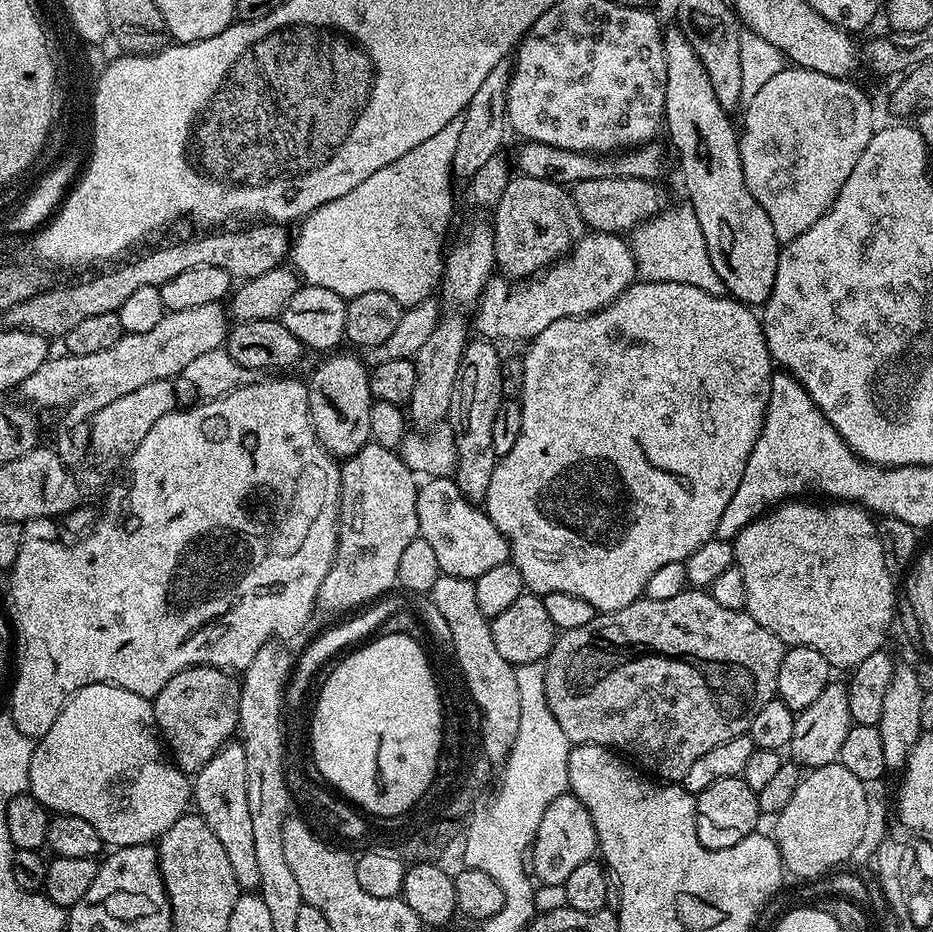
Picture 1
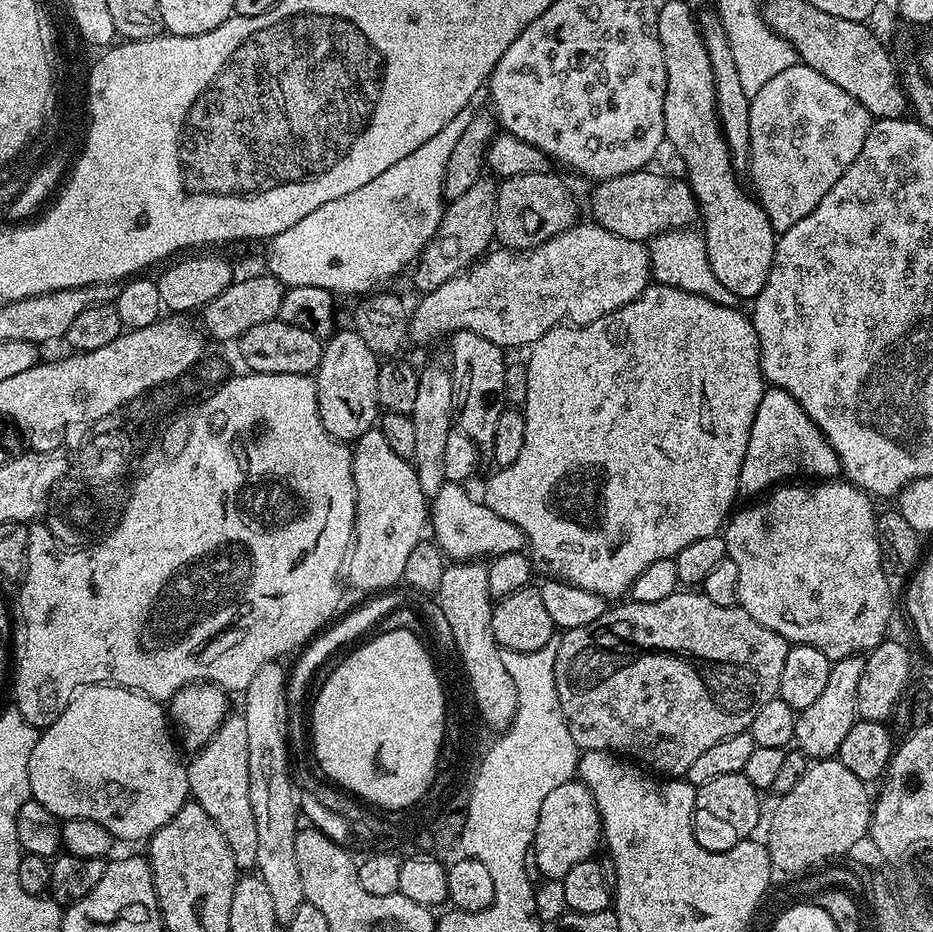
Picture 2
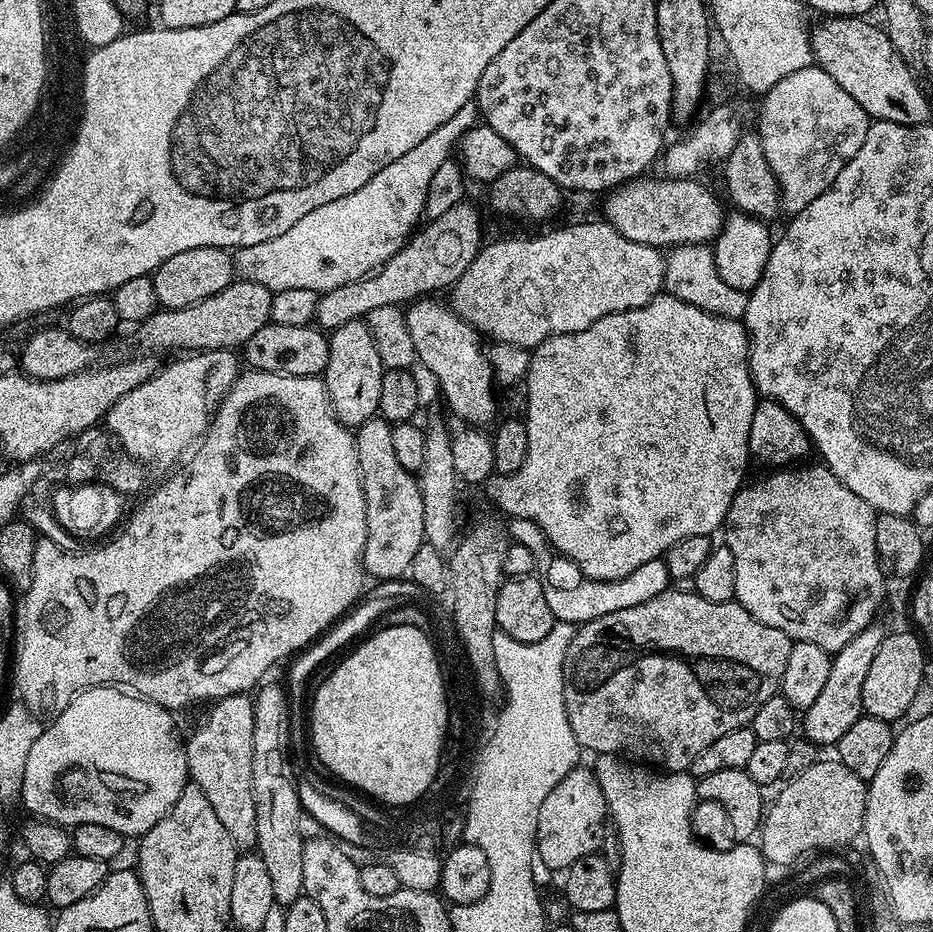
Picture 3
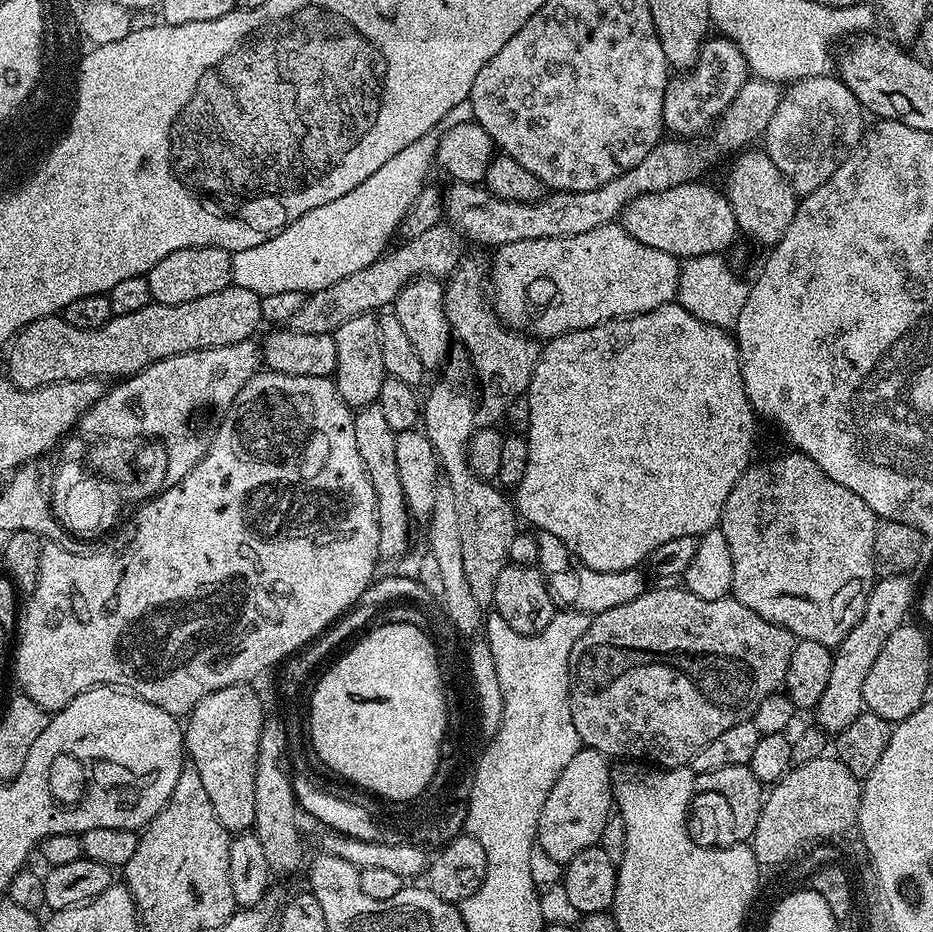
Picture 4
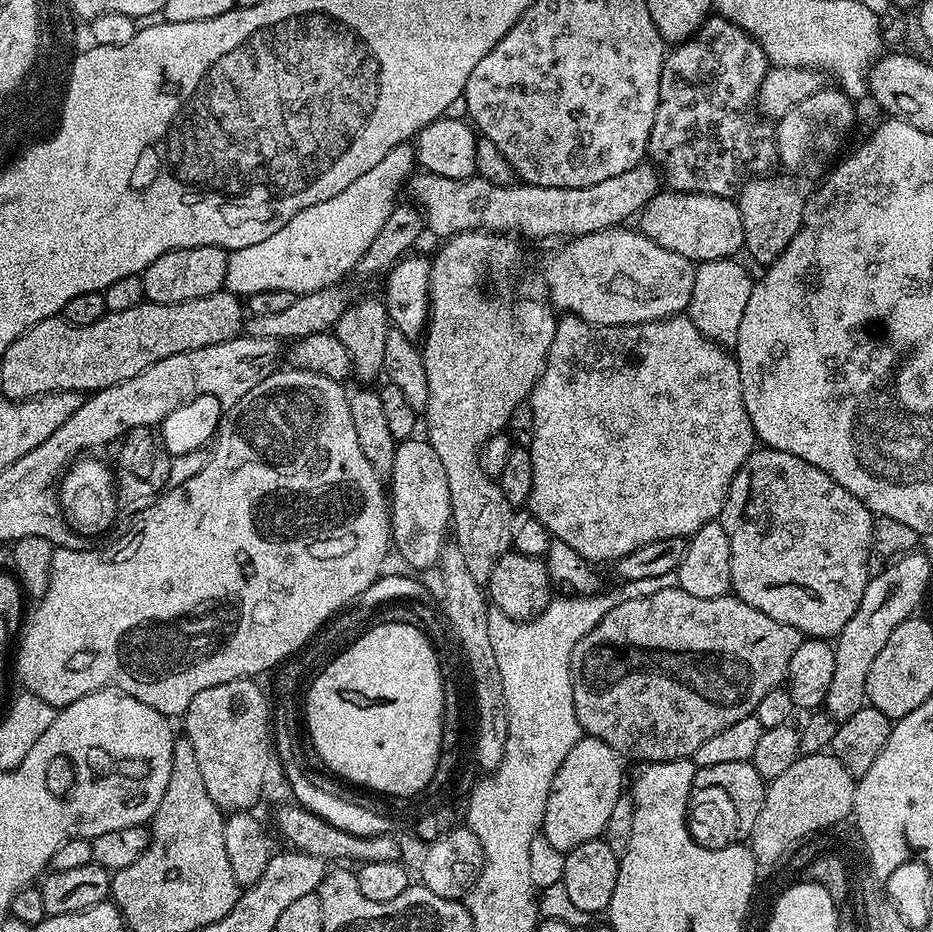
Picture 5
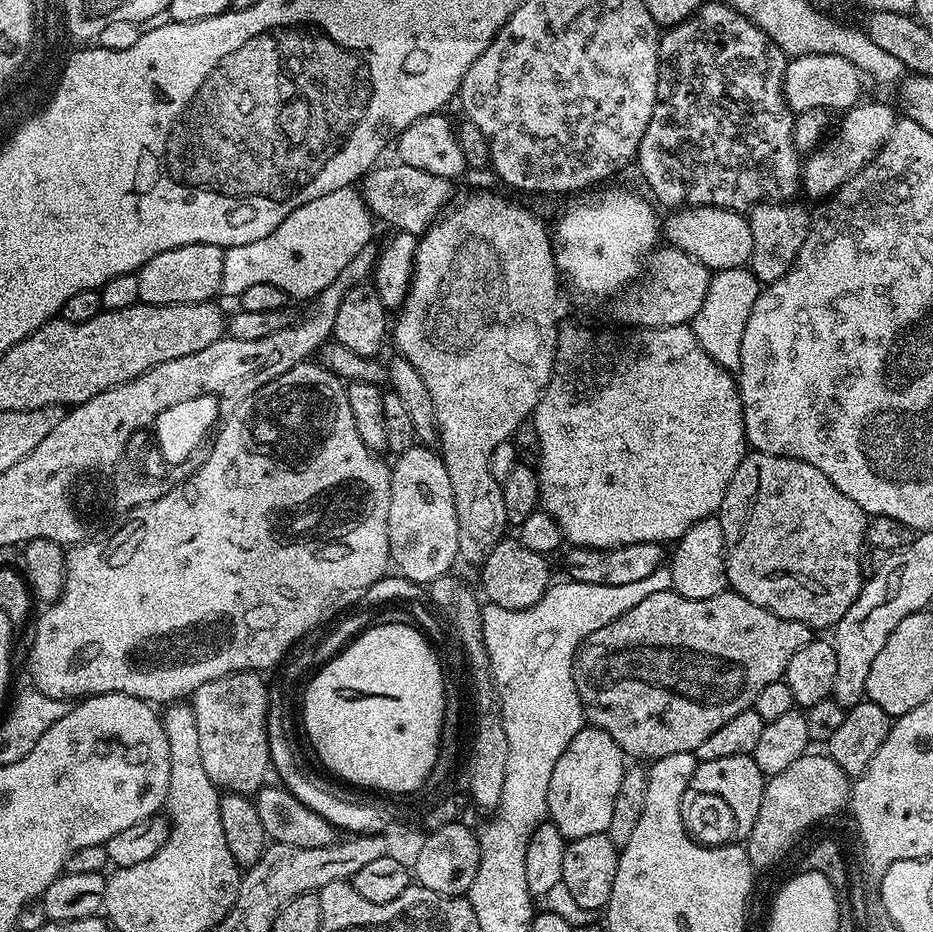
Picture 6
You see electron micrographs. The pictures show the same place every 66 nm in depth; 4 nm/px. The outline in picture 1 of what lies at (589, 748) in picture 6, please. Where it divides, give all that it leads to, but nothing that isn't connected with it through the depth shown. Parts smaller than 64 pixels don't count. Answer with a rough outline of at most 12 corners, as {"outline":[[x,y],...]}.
{"outline":[[571,794],[538,822],[530,868],[563,886],[597,852],[594,822]]}

